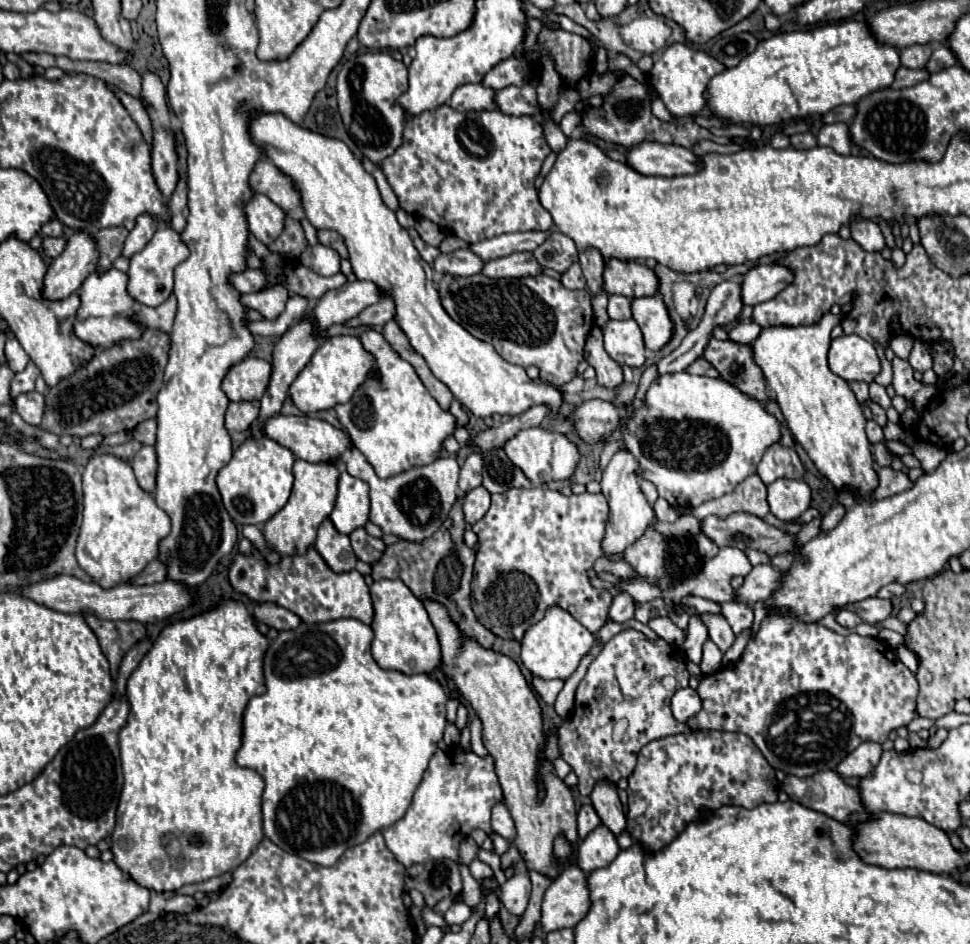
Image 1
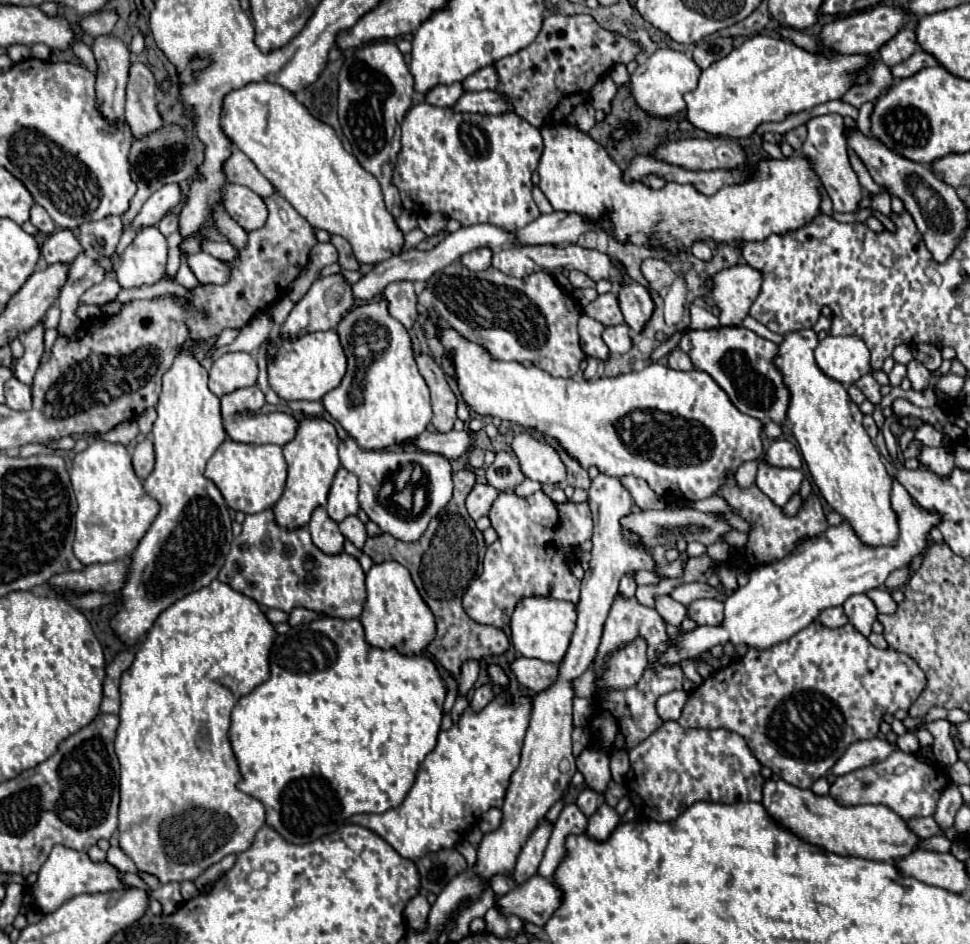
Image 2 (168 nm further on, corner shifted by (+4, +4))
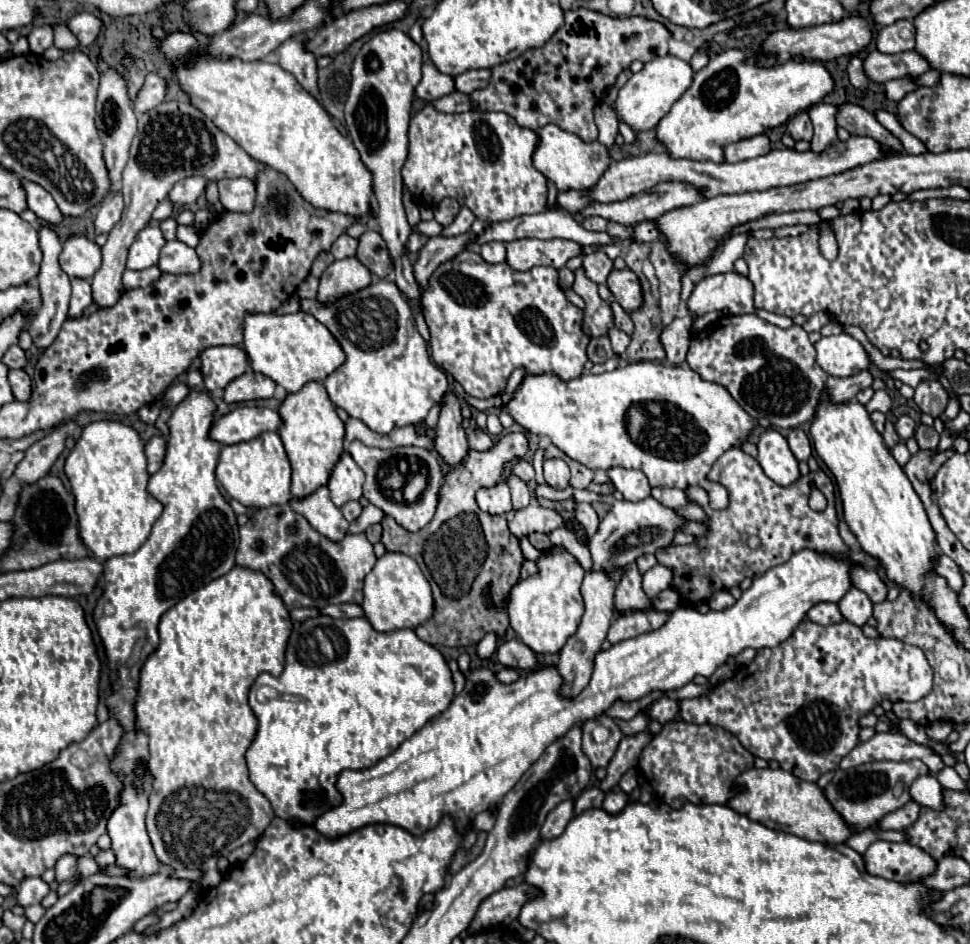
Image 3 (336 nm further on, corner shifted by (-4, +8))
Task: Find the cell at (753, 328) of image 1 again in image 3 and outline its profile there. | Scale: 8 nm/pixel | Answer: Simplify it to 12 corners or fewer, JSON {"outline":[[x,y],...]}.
{"outline":[[820,311],[803,325],[807,333],[819,332],[830,322],[827,312]]}

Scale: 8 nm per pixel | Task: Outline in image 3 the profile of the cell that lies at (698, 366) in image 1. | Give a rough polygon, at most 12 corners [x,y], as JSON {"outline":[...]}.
{"outline":[[691,316],[675,318],[661,334],[667,360],[683,366]]}

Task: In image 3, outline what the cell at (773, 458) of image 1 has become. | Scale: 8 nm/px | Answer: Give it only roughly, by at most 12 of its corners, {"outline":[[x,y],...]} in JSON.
{"outline":[[801,428],[789,430],[787,442],[799,462],[811,456],[811,442]]}

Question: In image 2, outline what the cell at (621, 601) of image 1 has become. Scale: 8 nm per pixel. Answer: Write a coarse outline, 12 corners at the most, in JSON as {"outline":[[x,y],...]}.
{"outline":[[633,572],[625,574],[619,584],[619,594],[631,598],[635,594]]}

